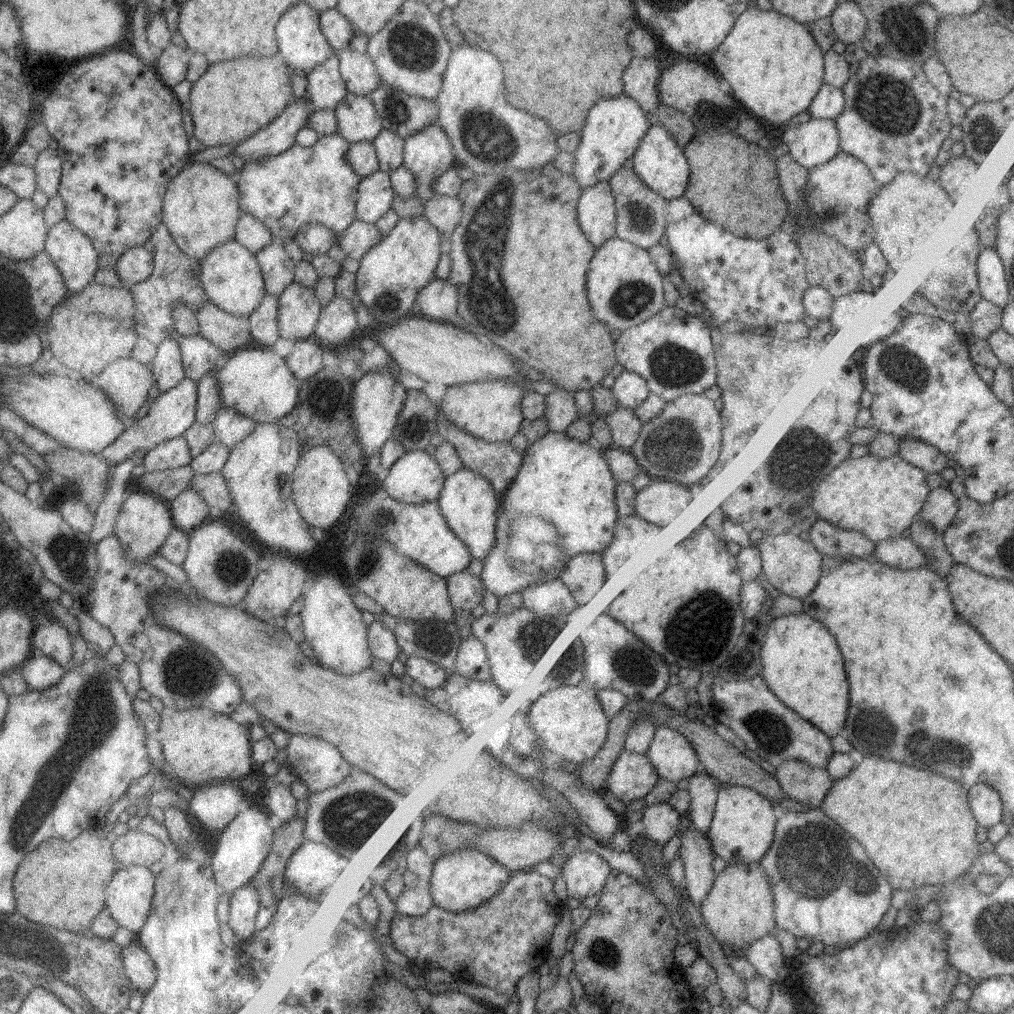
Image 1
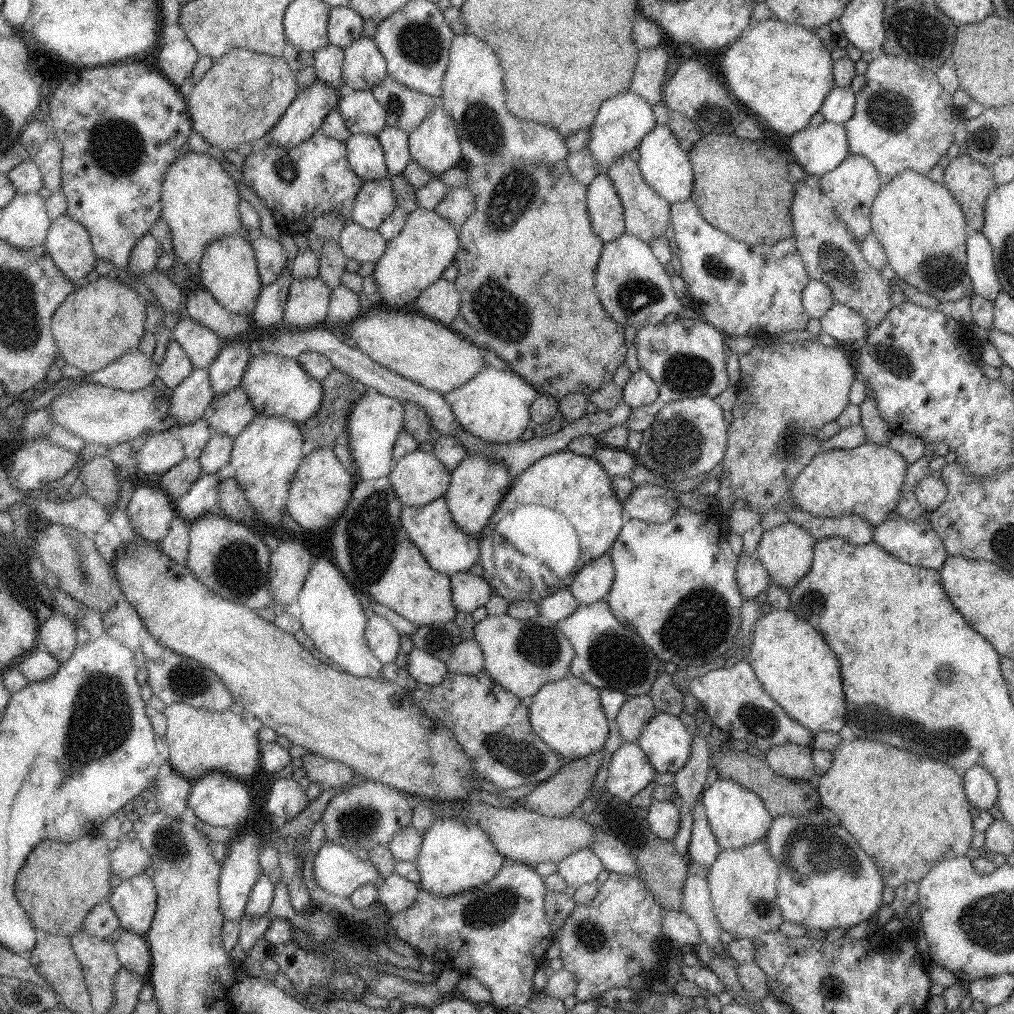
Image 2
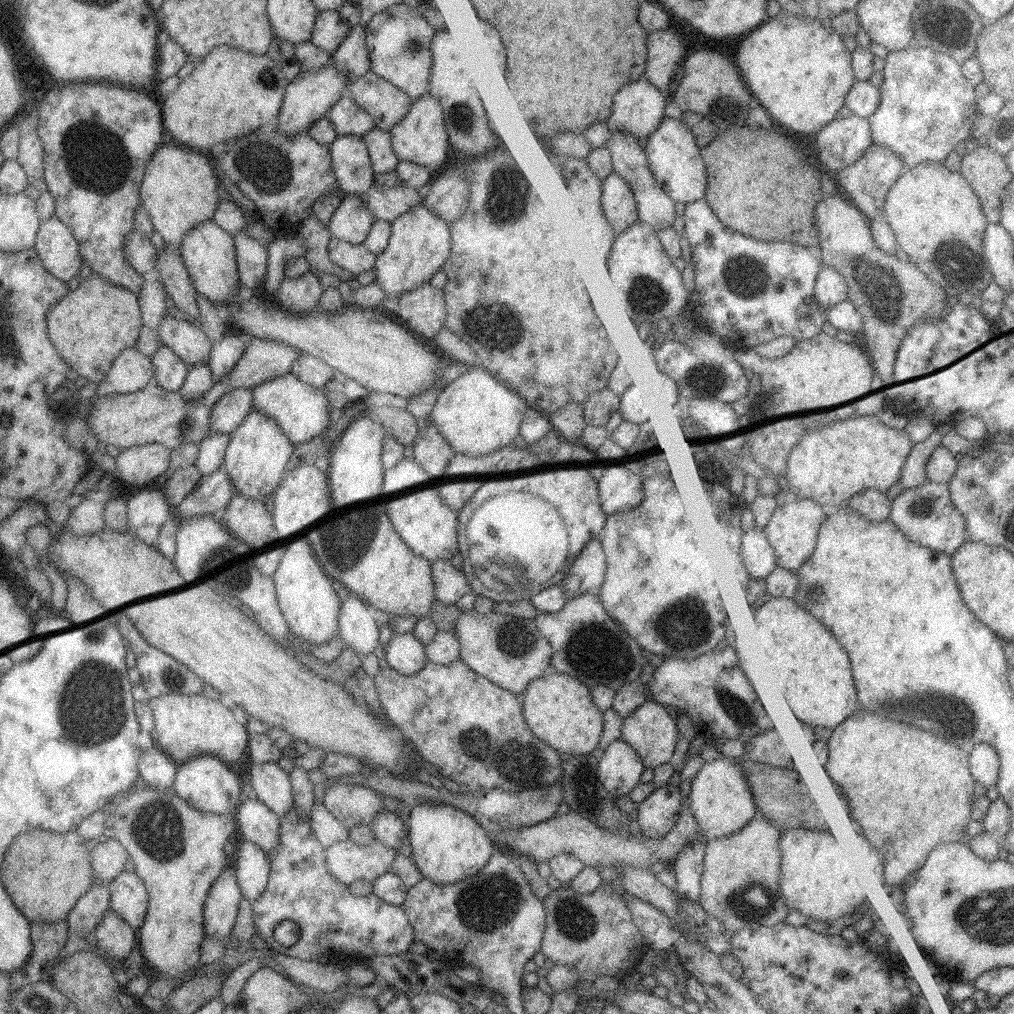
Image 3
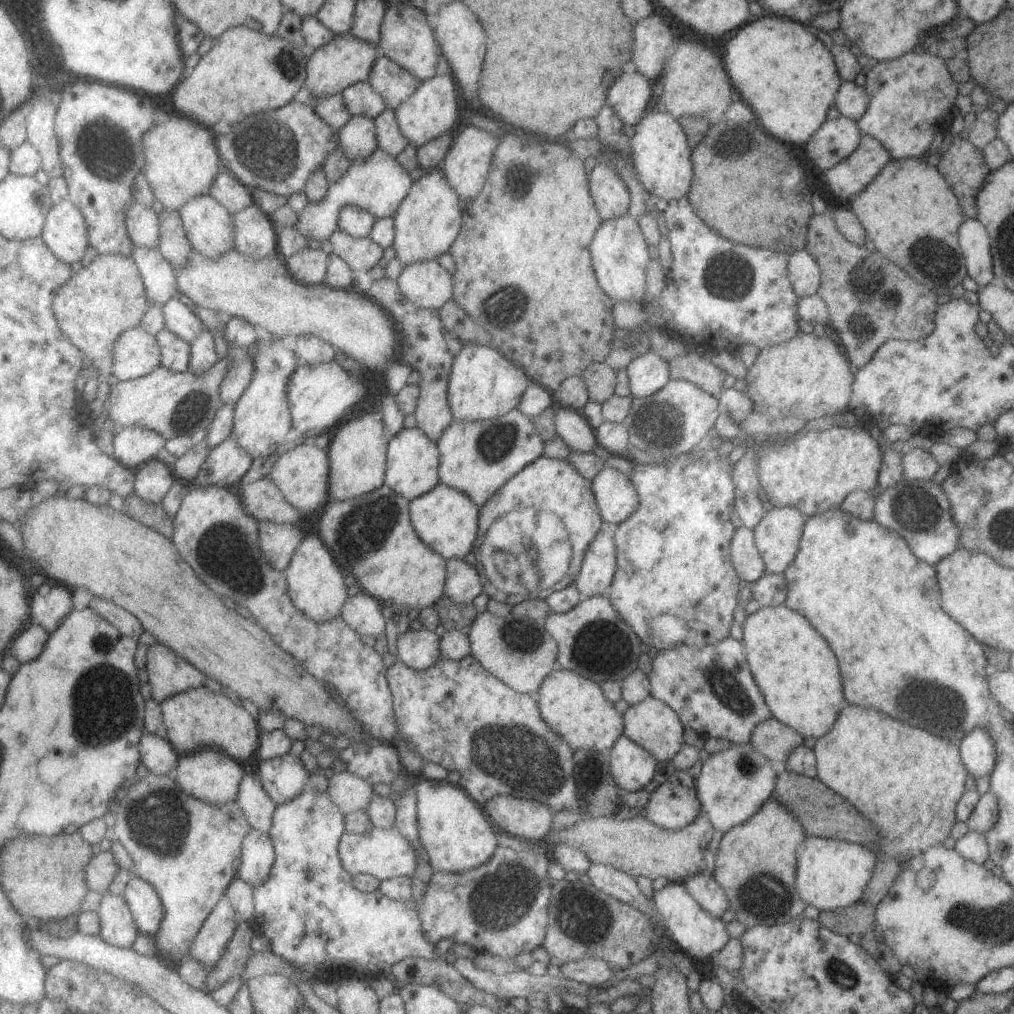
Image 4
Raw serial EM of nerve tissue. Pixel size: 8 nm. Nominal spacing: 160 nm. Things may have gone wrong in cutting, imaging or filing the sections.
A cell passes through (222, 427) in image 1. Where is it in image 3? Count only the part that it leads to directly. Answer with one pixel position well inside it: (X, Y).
(230, 414)

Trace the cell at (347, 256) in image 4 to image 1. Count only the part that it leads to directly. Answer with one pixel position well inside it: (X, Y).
(359, 238)

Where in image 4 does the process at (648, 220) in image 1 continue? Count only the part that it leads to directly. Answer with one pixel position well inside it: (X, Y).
(614, 145)

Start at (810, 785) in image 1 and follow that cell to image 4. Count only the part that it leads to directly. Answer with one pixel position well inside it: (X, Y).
(774, 742)

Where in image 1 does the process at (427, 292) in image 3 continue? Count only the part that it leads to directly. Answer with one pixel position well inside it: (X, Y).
(438, 301)

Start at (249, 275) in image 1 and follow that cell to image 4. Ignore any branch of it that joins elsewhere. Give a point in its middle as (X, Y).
(209, 225)

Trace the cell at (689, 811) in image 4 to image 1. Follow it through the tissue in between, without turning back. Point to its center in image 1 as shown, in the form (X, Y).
(662, 821)

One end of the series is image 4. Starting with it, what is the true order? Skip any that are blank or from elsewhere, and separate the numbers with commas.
4, 3, 2, 1

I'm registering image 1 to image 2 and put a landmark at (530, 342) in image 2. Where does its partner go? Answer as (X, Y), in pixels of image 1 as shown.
(520, 334)

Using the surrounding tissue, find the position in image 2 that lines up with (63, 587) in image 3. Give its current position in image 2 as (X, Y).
(66, 574)

